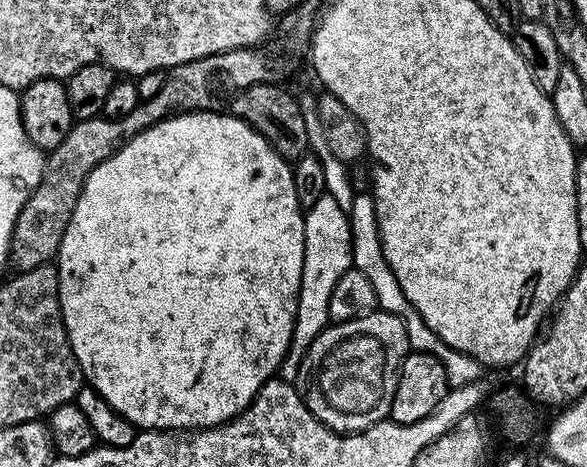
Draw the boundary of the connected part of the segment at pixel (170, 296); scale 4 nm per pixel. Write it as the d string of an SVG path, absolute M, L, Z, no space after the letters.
M192 111L188 115L174 115L171 119L163 119L158 125L138 133L119 151L115 151L106 161L99 163L94 169L94 173L90 173L90 177L86 177L86 185L78 197L77 204L74 205L73 215L65 227L59 254L54 260L54 266L60 278L60 308L66 325L66 333L87 386L95 389L116 412L122 417L126 417L126 421L133 423L137 429L145 431L200 431L203 427L217 427L228 423L234 416L244 412L251 405L253 397L260 392L264 382L279 372L288 355L288 350L291 348L292 334L295 329L295 313L298 309L299 286L302 283L304 214L298 201L298 193L294 193L292 163L281 157L249 123L244 123L231 113Z

